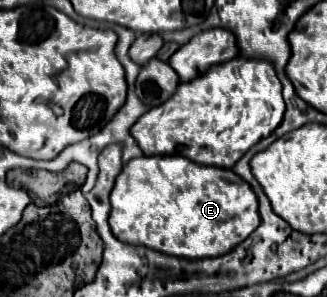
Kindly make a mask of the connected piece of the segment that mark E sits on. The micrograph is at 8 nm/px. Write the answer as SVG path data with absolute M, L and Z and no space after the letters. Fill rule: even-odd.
M140 156L126 162L112 188L110 204L110 228L118 240L184 258L222 256L252 234L260 224L258 198L246 180L238 178L232 170L202 166L182 156Z

